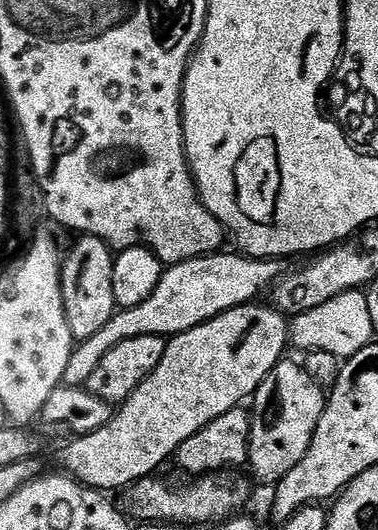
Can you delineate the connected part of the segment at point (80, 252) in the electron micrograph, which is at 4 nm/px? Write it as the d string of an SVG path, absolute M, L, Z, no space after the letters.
M85 234L76 239L71 255L68 253L63 263L63 303L65 304L65 320L69 320L69 332L75 337L76 343L81 343L89 340L89 336L95 335L103 325L109 324L109 320L116 312L117 307L113 296L115 254L107 243L92 234Z

